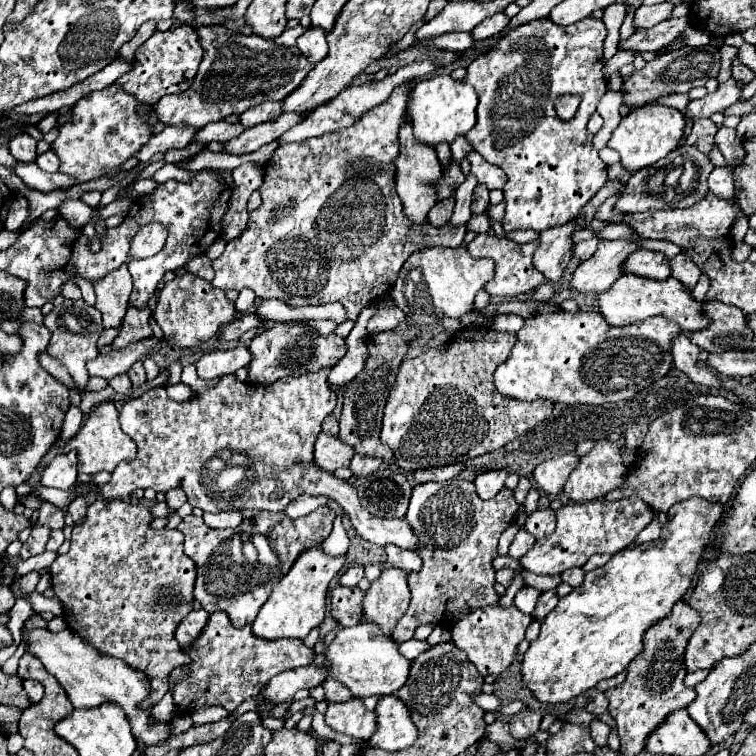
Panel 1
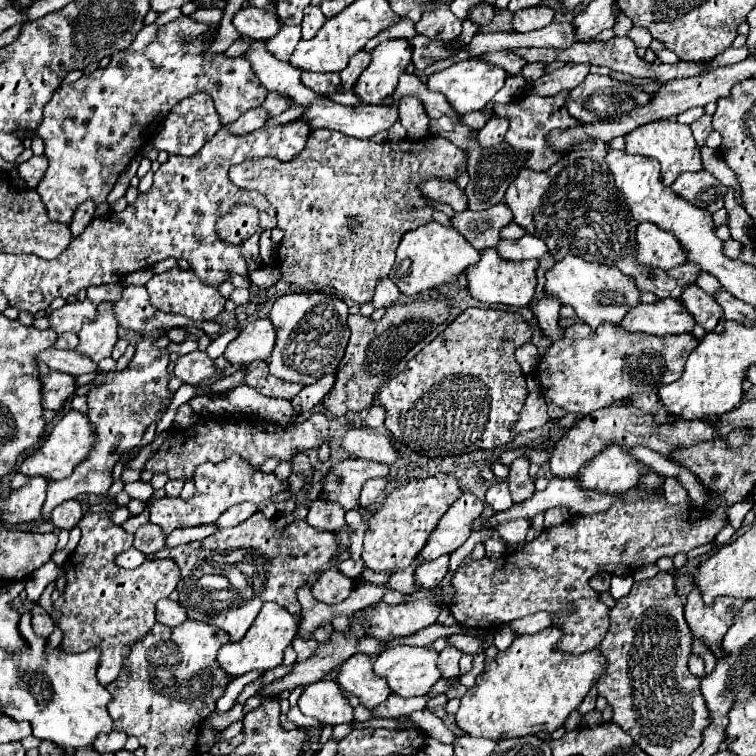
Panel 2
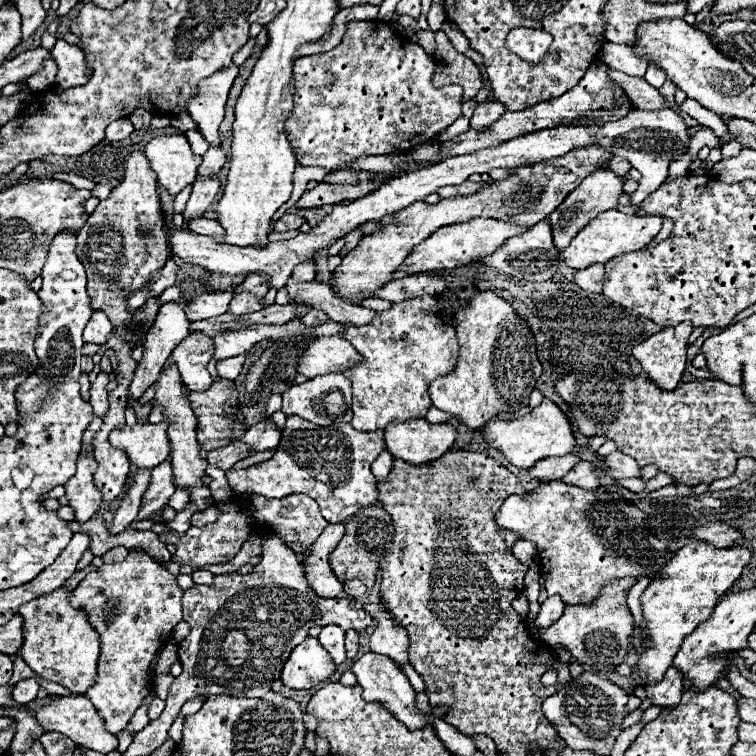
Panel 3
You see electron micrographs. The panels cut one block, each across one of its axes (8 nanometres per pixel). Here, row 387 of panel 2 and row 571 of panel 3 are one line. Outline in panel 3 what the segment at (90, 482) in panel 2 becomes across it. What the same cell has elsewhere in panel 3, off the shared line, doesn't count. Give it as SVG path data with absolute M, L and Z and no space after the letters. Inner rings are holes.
M130 550L128 558L120 564L100 566L76 586L72 604L84 606L84 610L88 612L90 624L100 632L100 638L102 638L96 684L90 686L84 696L90 698L94 706L98 706L98 712L106 720L106 728L110 732L118 734L122 728L126 728L134 712L142 706L142 700L152 692L148 666L154 654L168 642L172 628L182 620L182 596L184 596L184 590L176 584L176 578L156 558L148 556L142 550Z

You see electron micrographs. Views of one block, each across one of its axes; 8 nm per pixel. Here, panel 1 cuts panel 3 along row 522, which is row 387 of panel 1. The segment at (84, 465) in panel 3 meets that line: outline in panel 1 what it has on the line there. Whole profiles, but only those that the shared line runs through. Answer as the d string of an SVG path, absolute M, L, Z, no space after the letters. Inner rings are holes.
M64 300L62 306L54 306L52 312L44 318L44 326L50 328L52 332L52 340L48 344L48 354L54 356L56 360L60 360L66 370L70 372L70 376L76 380L76 384L80 388L86 386L88 382L88 370L86 370L86 362L94 360L98 356L98 348L96 348L96 340L102 334L104 326L100 322L100 312L94 310L92 306L84 304L82 300Z

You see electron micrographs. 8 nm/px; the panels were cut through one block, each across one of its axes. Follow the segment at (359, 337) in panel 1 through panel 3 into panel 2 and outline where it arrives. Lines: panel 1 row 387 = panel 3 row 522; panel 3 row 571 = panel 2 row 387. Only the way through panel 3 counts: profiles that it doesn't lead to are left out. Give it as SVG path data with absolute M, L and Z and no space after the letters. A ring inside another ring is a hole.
M324 376L318 382L314 382L312 386L304 386L302 392L292 400L294 408L298 412L312 410L316 404L322 402L322 398L332 390L332 386L334 386L334 376Z

